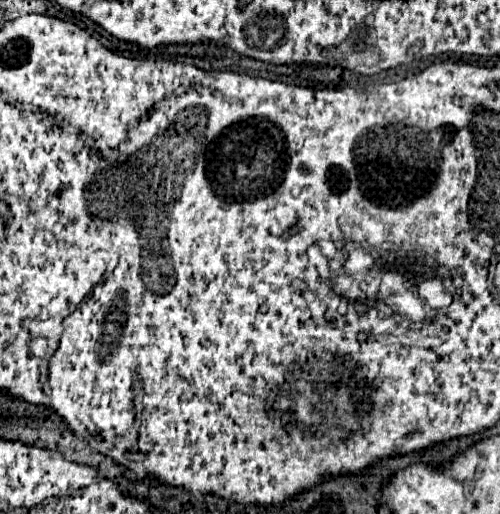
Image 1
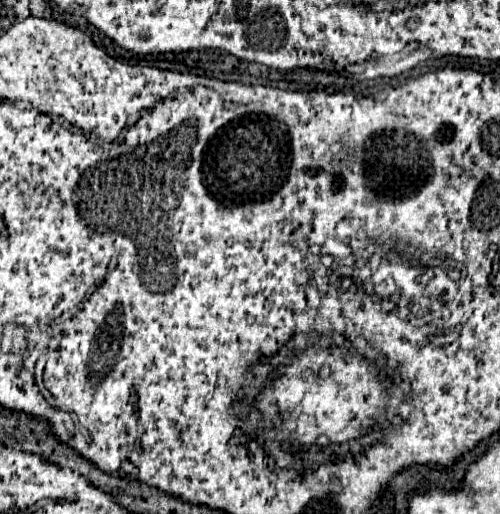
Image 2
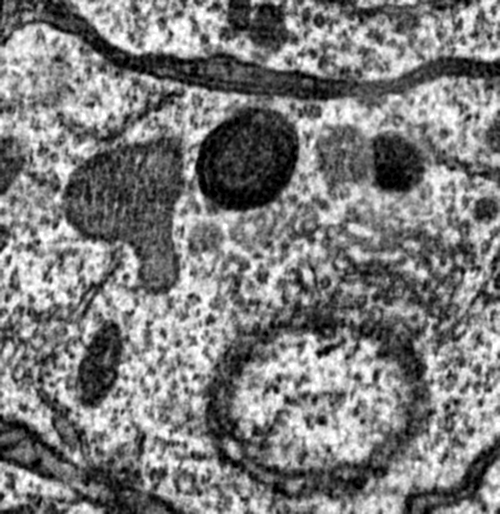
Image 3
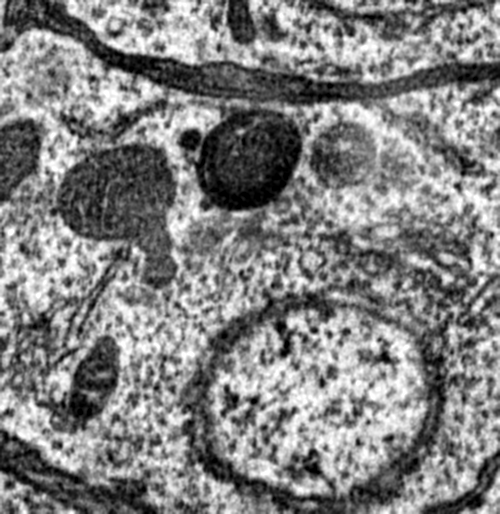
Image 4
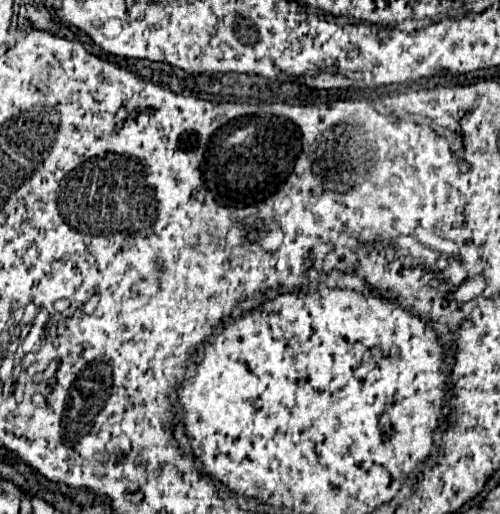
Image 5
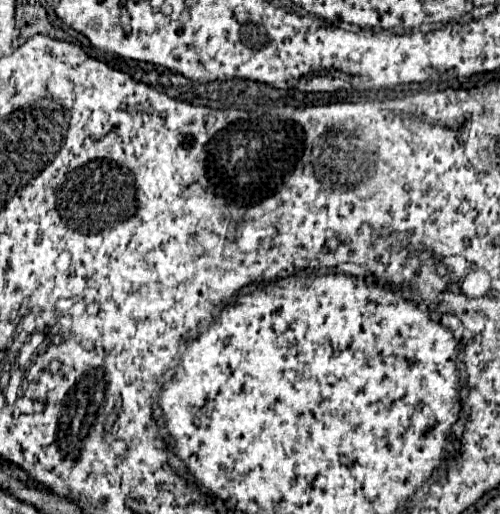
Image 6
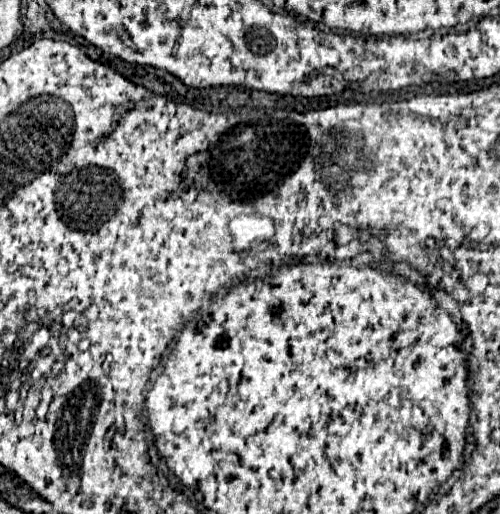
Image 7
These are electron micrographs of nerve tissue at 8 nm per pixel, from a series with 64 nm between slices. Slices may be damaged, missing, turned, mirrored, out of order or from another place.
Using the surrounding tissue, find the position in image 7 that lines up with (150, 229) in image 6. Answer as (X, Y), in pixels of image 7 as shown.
(150, 229)

